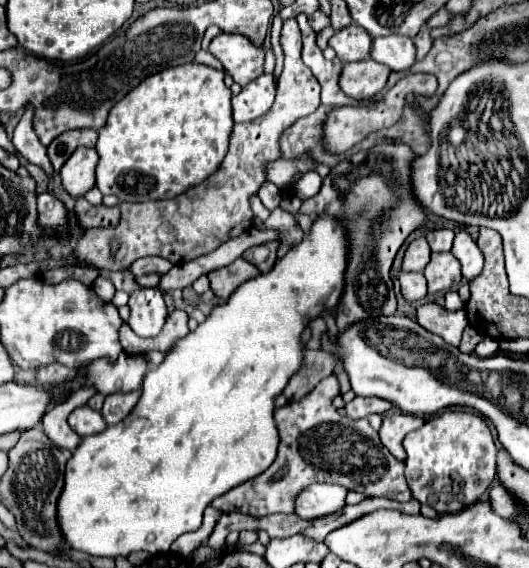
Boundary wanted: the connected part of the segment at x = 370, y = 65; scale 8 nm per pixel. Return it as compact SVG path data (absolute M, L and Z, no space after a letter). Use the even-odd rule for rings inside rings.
M360 60L360 62L350 62L344 64L342 74L340 74L340 88L344 94L356 98L356 100L366 100L378 94L388 80L388 66L378 64L374 60Z

